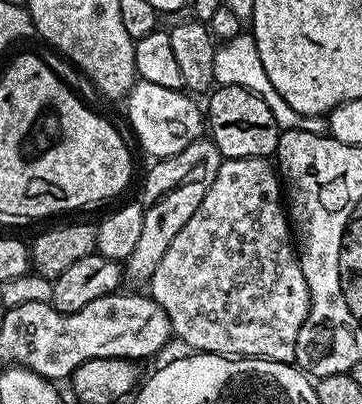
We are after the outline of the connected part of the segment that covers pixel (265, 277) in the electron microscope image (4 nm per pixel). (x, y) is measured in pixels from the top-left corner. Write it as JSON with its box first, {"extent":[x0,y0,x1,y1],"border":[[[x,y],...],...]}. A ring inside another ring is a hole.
{"extent":[150,157,310,362],"border":[[[230,157],[221,160],[214,183],[210,183],[210,191],[206,191],[206,199],[198,203],[198,211],[190,215],[186,227],[182,227],[182,231],[174,235],[174,243],[166,247],[166,255],[162,255],[162,263],[158,263],[158,271],[154,271],[150,282],[150,295],[158,303],[158,307],[166,311],[173,334],[177,338],[181,337],[189,345],[189,350],[218,353],[225,357],[261,357],[267,361],[295,362],[298,333],[302,331],[302,323],[306,323],[306,315],[310,311],[310,291],[306,287],[306,275],[302,275],[294,233],[290,228],[290,217],[282,200],[282,182],[271,160],[262,157]]]}

